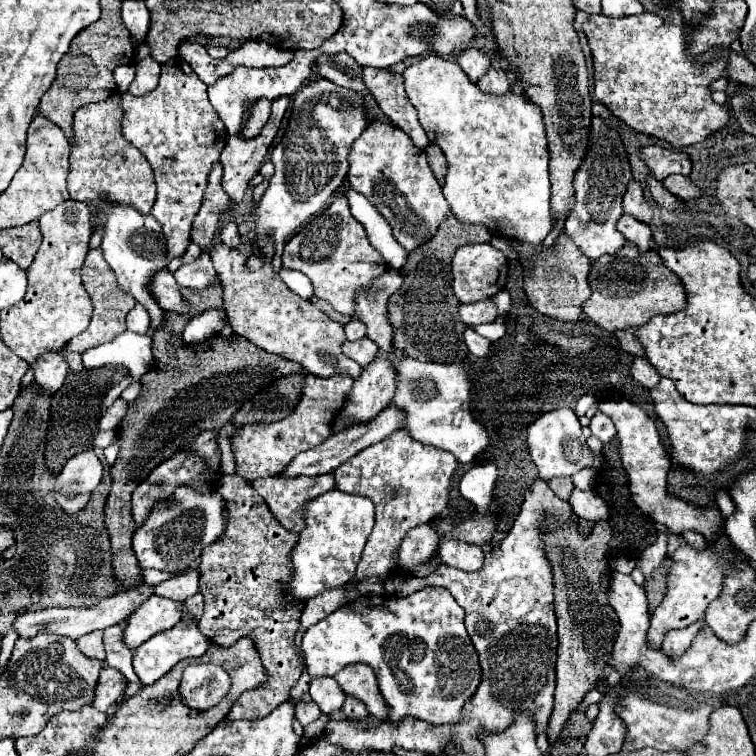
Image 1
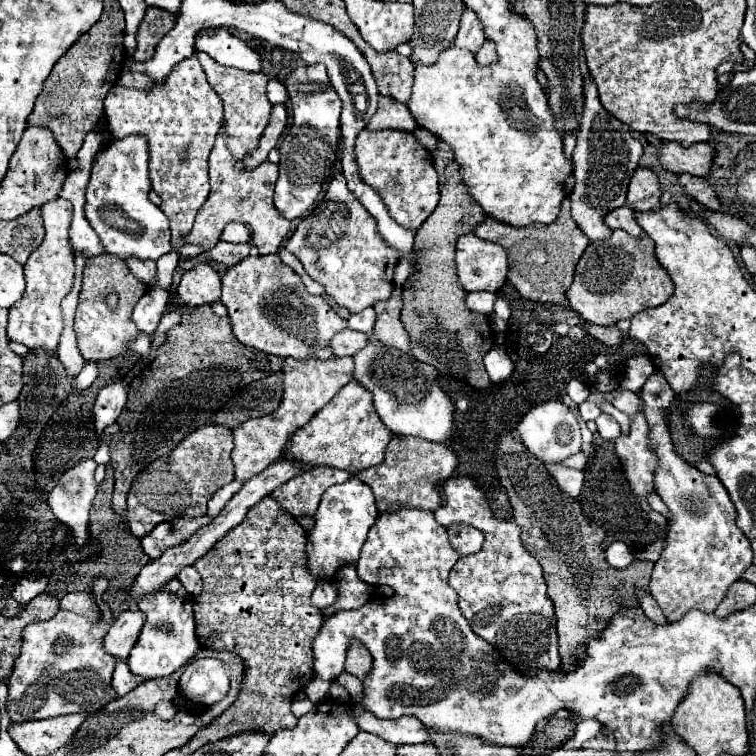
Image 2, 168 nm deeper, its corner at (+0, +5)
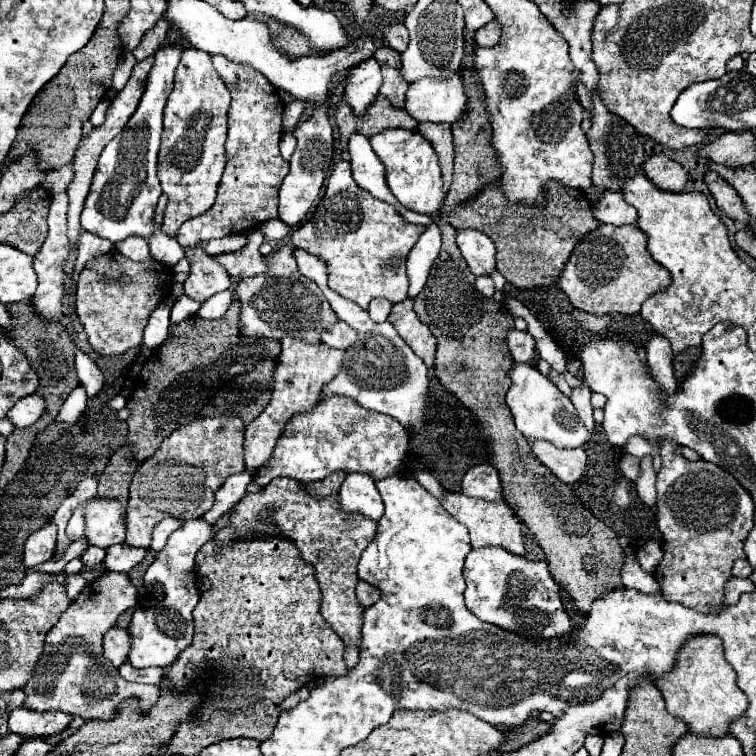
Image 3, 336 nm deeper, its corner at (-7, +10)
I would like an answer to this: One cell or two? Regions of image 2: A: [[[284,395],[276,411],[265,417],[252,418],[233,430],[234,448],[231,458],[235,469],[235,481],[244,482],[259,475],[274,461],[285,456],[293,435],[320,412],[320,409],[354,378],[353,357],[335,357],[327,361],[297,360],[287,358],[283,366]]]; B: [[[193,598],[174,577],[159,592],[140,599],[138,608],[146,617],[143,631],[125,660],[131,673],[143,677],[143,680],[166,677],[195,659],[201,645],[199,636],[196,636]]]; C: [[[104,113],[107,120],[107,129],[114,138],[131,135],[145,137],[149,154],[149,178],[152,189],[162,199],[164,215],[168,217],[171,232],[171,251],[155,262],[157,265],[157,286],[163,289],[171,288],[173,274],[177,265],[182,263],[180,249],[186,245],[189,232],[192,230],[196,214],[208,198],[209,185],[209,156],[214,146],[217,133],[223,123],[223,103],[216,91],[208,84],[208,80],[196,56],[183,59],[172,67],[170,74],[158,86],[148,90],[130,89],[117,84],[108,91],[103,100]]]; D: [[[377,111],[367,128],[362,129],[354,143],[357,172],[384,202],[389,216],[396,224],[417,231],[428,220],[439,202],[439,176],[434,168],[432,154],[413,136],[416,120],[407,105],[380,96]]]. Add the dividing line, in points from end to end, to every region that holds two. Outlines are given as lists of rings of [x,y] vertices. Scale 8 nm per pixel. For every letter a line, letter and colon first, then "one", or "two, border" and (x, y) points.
A: one
B: one
C: one
D: two, border (367, 128), (371, 130), (392, 128), (412, 133)

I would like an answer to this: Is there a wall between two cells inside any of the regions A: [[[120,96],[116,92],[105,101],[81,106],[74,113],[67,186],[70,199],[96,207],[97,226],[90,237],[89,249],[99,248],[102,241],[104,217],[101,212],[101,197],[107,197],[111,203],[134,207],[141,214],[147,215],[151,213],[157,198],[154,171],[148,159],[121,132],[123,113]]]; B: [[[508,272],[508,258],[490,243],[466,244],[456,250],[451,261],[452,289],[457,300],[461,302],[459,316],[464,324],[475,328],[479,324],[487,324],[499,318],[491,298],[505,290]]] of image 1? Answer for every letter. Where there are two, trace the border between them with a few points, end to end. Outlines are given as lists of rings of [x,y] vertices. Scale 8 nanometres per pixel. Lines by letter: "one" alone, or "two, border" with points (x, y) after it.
A: one
B: two, border (490, 299), (484, 298), (461, 304)

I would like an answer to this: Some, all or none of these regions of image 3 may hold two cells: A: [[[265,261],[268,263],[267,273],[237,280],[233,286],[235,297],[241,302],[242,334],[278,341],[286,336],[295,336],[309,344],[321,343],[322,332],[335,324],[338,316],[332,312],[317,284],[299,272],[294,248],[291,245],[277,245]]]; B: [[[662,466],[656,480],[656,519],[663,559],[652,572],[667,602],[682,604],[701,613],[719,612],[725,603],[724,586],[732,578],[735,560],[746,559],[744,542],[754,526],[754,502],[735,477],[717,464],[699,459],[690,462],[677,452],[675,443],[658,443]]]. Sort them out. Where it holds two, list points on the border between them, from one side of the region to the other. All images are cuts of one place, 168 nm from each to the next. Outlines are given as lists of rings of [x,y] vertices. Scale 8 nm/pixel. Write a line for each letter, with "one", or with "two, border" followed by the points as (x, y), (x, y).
A: one
B: one

